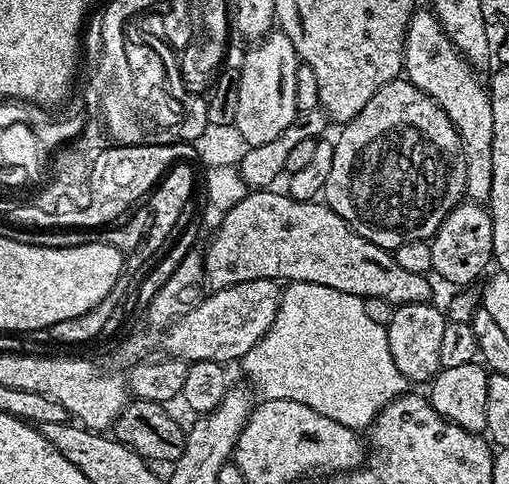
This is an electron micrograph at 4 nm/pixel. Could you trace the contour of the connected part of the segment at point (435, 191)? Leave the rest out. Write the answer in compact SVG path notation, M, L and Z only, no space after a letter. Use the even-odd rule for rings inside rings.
M400 77L392 83L386 83L381 89L377 89L377 93L373 93L373 97L369 97L369 105L365 105L365 109L361 109L361 113L357 113L355 119L350 119L348 123L342 124L340 131L343 132L340 133L339 139L334 140L333 167L329 169L329 177L323 186L322 198L327 206L333 209L333 213L337 213L337 217L345 220L358 235L365 237L365 241L373 241L373 245L384 247L389 252L395 252L399 246L405 245L407 242L429 241L437 233L441 221L445 221L445 217L449 217L449 213L458 203L464 202L465 157L461 153L461 141L457 137L457 129L453 125L453 121L449 121L449 117L445 117L441 108L424 91L417 89L412 83L408 83L406 78Z

